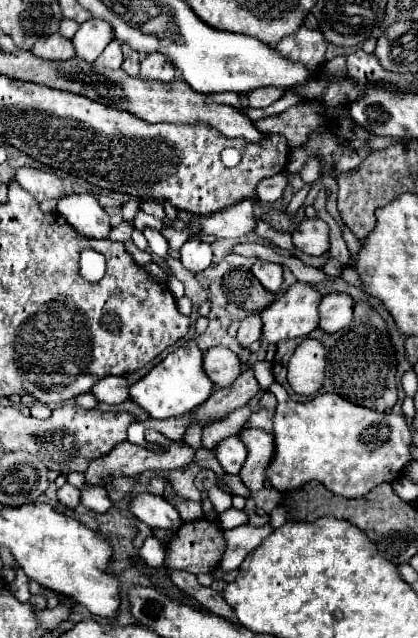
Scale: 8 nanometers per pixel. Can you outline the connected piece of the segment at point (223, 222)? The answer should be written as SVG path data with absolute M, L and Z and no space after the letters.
M242 201L214 215L200 217L202 231L216 237L234 237L240 239L256 229L256 217L252 213L252 203Z

